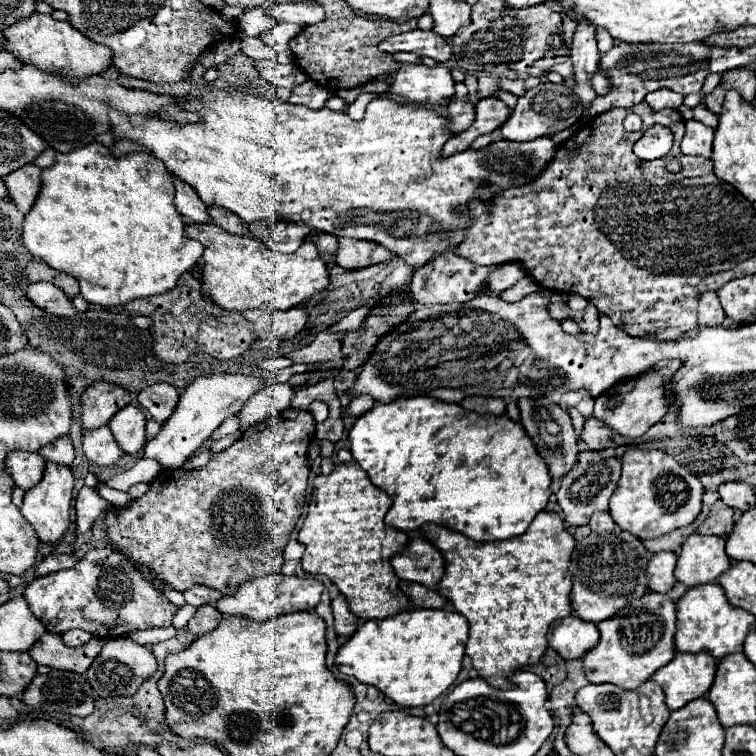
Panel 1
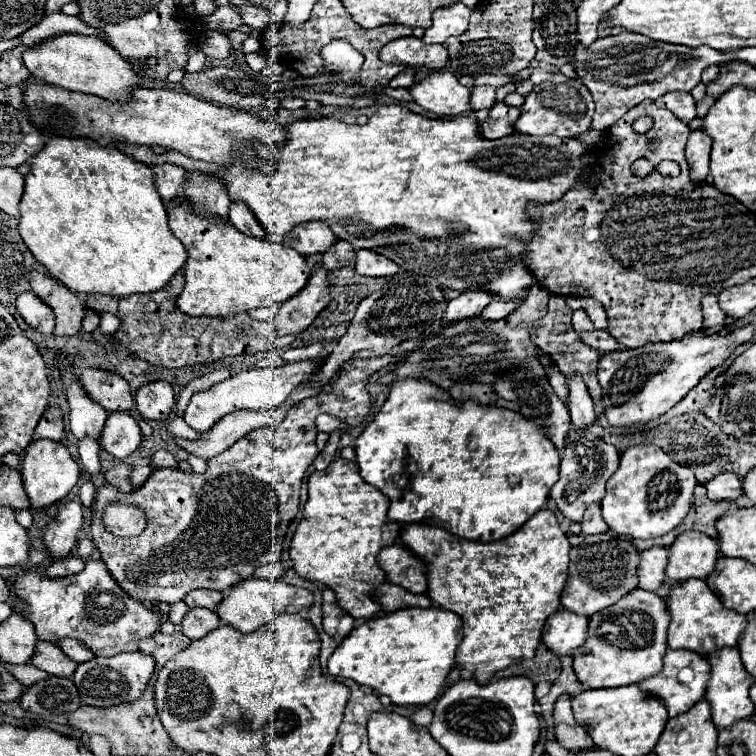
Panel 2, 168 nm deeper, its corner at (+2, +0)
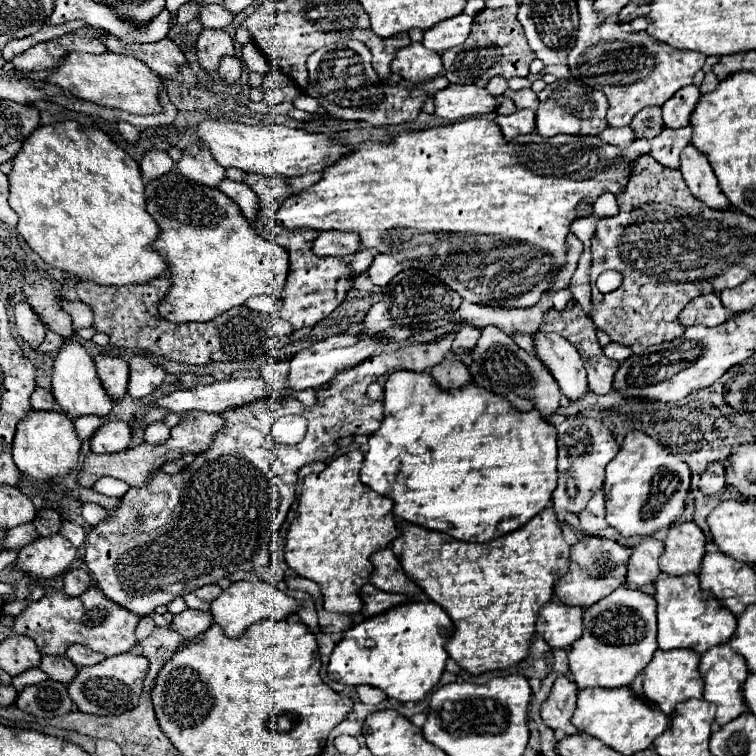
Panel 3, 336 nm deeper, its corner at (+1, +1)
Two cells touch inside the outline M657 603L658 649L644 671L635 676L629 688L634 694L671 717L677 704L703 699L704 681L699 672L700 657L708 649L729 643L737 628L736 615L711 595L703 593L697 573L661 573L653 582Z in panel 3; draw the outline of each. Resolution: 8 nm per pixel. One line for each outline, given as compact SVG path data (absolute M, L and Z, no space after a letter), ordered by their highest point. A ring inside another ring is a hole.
M661 573L653 582L657 603L657 644L659 650L689 649L702 655L713 646L729 643L737 628L736 615L711 595L703 593L697 573Z
M689 649L659 650L644 671L635 676L629 688L634 694L671 717L677 704L690 699L703 699L704 681L699 672L701 655Z

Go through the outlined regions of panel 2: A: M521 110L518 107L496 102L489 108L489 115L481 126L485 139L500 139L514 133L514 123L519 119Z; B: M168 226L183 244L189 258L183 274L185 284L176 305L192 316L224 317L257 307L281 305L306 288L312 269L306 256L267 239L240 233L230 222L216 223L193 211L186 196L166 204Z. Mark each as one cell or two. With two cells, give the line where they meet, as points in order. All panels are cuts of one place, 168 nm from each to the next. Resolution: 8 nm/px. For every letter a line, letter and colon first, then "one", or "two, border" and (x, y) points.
A: one
B: one

